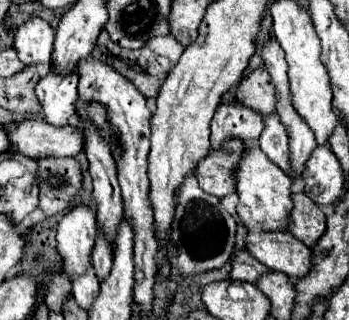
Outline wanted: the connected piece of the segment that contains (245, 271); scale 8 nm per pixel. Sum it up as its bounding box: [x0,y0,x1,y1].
[230,251,270,283]

